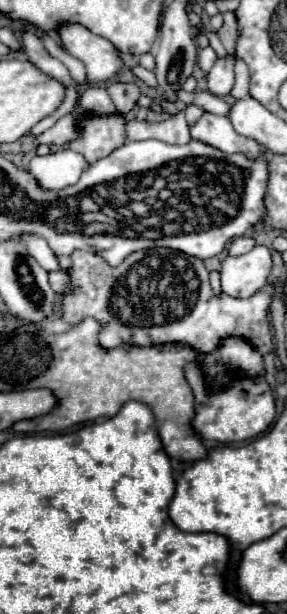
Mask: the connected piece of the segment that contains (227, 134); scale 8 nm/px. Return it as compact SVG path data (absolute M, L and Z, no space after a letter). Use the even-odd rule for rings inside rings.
M204 112L200 120L196 120L190 126L190 136L196 140L202 140L210 146L220 148L222 152L234 154L234 152L244 152L248 158L256 158L260 154L260 144L240 136L228 118L216 116L210 112Z

